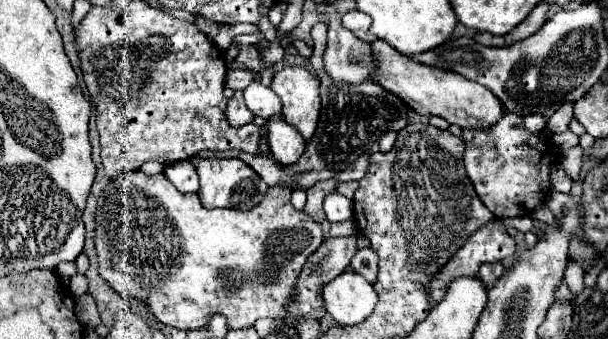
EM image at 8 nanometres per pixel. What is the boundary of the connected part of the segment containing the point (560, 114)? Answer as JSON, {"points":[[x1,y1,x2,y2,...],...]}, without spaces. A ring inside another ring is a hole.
{"points":[[565,101,565,103,561,105,561,109,557,109,555,115,551,117,549,125,551,125,551,129,553,129,556,134,563,133,563,131,569,129,571,117,573,117,573,102]]}

